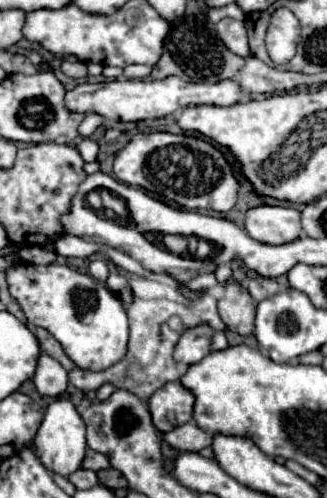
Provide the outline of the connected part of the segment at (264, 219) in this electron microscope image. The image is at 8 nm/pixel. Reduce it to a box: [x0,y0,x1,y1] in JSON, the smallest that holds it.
[245,205,301,245]

